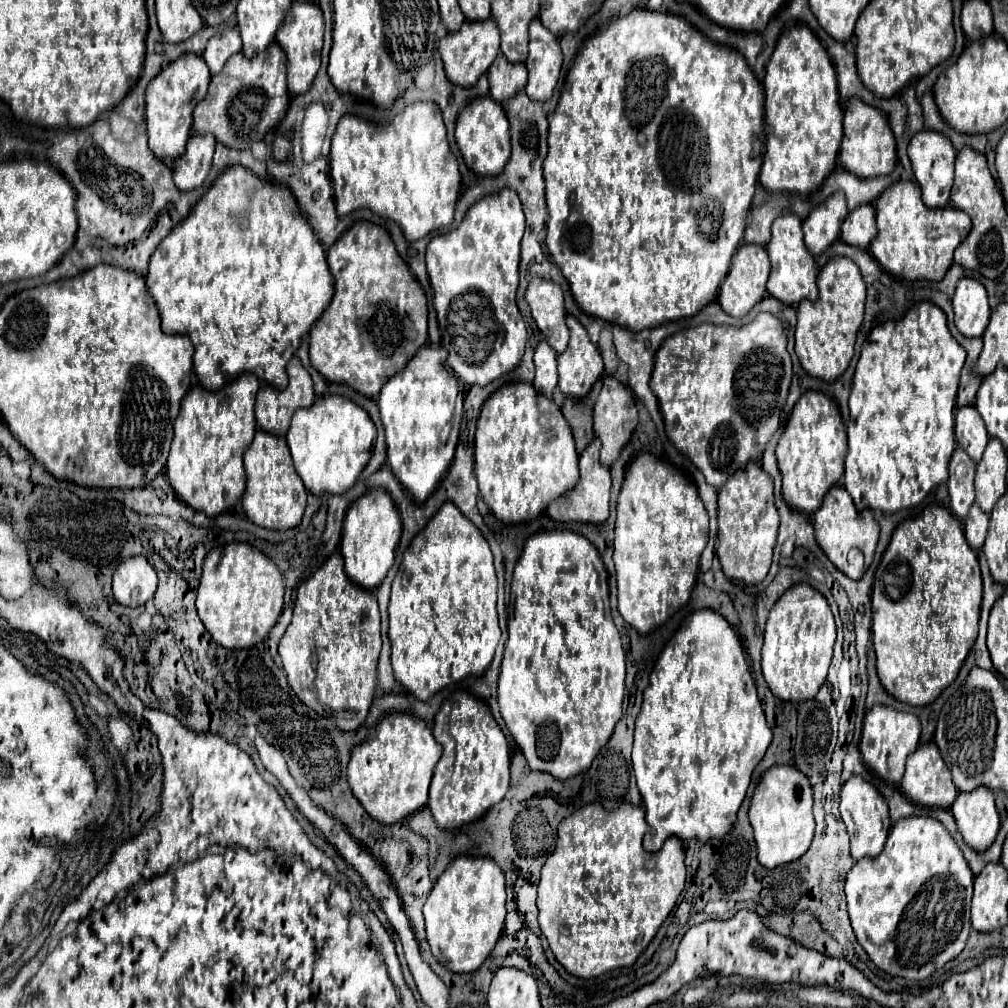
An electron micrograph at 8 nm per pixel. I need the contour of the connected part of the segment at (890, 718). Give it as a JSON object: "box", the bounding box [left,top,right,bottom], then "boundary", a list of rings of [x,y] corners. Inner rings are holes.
{"box":[861,704,921,784],"boundary":[[[875,704],[863,720],[863,736],[861,736],[861,756],[865,764],[869,764],[883,780],[889,784],[899,784],[903,774],[905,774],[905,760],[909,754],[913,754],[919,746],[919,734],[921,734],[921,724],[915,714],[907,712],[897,712],[891,706],[885,704]]]}

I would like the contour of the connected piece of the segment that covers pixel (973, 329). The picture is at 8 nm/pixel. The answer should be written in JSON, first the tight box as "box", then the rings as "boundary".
{"box":[953,278,991,336],"boundary":[[[961,278],[953,294],[953,310],[955,326],[963,336],[983,336],[991,314],[985,286],[973,278]]]}

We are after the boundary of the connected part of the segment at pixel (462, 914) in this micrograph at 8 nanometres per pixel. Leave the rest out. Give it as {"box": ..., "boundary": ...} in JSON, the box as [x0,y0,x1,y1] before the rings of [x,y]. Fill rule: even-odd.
{"box":[425,856,505,972],"boundary":[[[457,856],[437,878],[425,908],[427,940],[433,956],[451,972],[475,972],[497,938],[505,920],[505,876],[491,858]]]}

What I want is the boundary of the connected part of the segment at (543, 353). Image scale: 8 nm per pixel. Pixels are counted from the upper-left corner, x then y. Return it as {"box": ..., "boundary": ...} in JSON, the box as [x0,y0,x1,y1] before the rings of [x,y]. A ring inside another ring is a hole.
{"box":[533,340,557,398],"boundary":[[[541,340],[535,348],[535,380],[533,386],[537,392],[543,392],[543,396],[551,398],[553,390],[557,388],[557,354],[555,350]]]}

